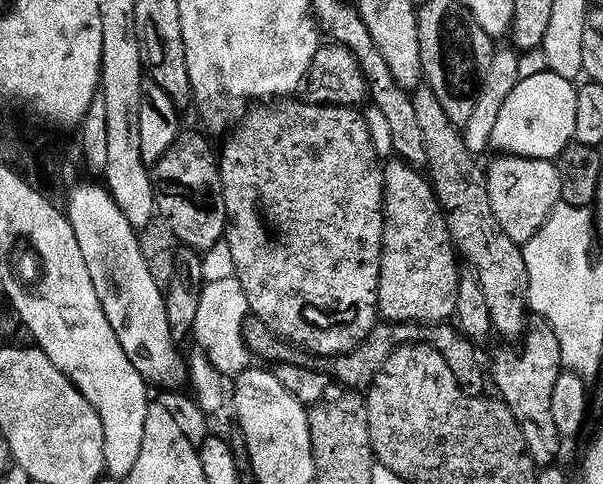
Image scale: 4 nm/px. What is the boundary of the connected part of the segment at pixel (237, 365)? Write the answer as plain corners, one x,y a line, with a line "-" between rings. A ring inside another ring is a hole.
236,277
202,287
198,315
191,336
198,344
198,351
225,378
236,378
250,369
253,357
243,342
242,334
243,324
250,314
246,293

